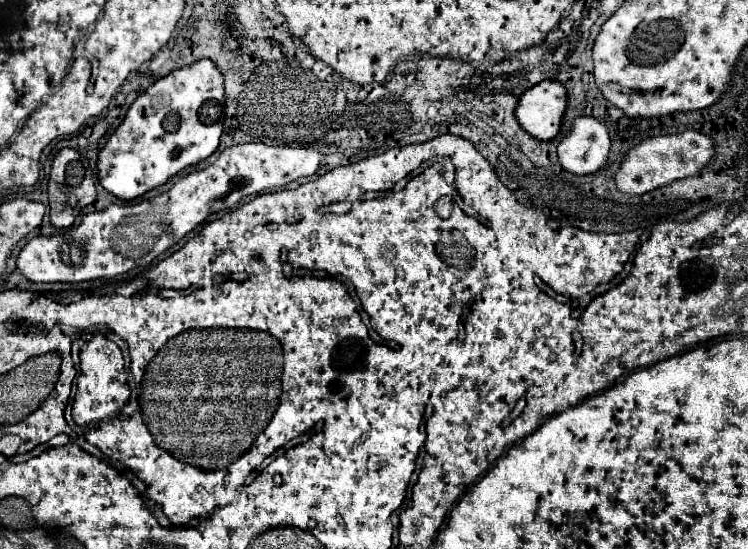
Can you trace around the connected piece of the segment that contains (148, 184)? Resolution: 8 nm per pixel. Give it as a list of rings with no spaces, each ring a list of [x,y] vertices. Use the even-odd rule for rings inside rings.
[[[199,59],[191,65],[175,69],[169,75],[157,79],[145,93],[141,93],[135,99],[123,123],[99,151],[97,179],[105,191],[113,193],[119,199],[131,201],[143,195],[145,191],[163,185],[167,179],[171,179],[185,167],[207,159],[217,149],[221,133],[223,133],[223,75],[211,59]]]

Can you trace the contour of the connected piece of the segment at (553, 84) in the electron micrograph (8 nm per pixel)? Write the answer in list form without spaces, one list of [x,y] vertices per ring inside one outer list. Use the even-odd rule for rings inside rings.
[[[541,81],[527,89],[517,103],[515,117],[531,137],[549,141],[559,133],[567,107],[567,91],[557,81]]]

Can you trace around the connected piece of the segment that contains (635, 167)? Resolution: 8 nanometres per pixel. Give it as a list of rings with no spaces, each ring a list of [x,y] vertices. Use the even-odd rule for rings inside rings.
[[[687,129],[679,135],[655,135],[639,145],[631,147],[623,161],[619,171],[615,173],[615,185],[621,193],[627,195],[643,195],[657,187],[663,187],[667,183],[673,183],[677,179],[685,179],[689,175],[695,175],[711,163],[715,157],[715,143],[712,138],[704,133]],[[711,153],[711,155],[709,155]],[[695,155],[695,159],[691,159]]]

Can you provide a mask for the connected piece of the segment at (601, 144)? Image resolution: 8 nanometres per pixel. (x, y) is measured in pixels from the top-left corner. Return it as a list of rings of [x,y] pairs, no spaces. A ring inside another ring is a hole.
[[[581,115],[573,119],[573,135],[565,135],[557,147],[559,163],[573,173],[595,173],[599,171],[607,159],[603,155],[609,153],[611,141],[605,125],[601,125],[595,117]]]

